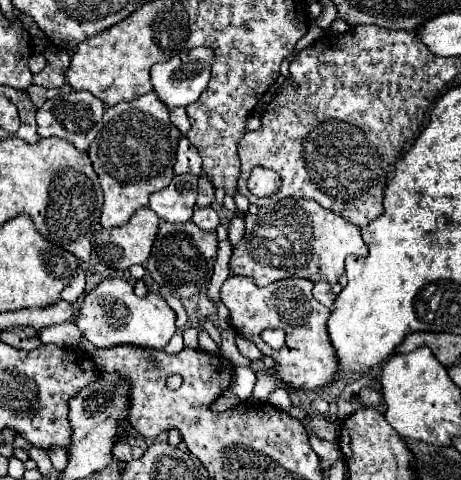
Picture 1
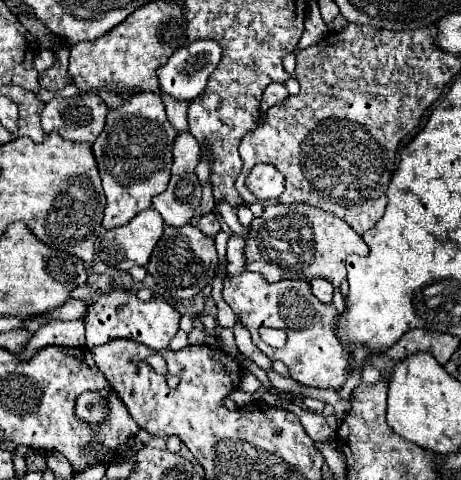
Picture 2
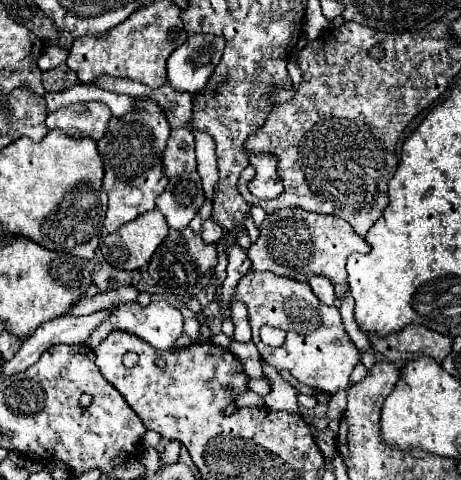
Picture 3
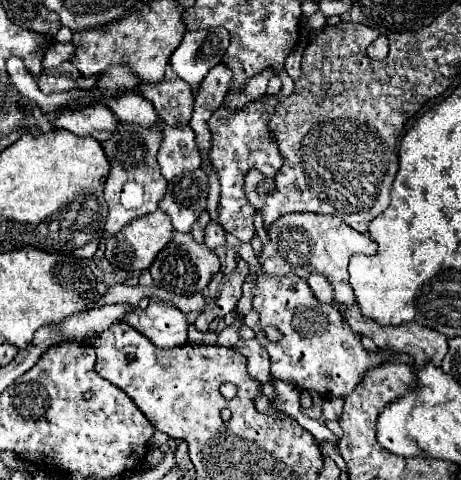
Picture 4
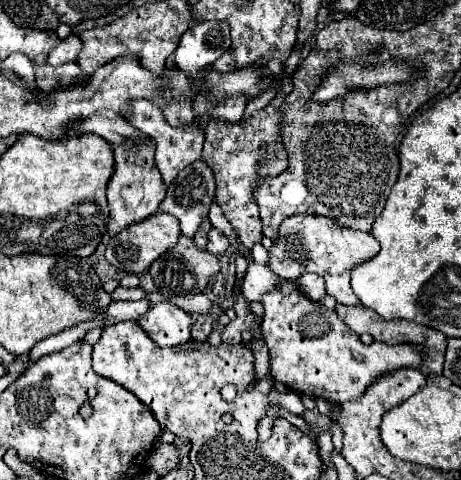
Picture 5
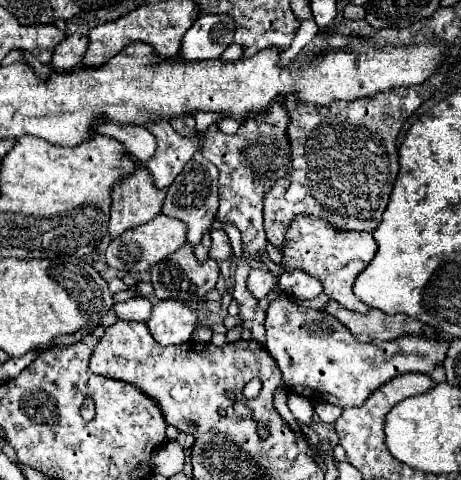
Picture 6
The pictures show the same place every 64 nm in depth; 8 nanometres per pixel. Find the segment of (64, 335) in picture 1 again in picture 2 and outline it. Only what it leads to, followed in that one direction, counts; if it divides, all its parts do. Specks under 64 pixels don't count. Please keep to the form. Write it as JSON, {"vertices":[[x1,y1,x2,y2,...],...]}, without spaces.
{"vertices":[[50,320,42,324,32,338,28,340,26,348,18,354,20,360,30,360,36,356,38,350,46,346,84,346,84,334,86,334,86,324,84,320]]}

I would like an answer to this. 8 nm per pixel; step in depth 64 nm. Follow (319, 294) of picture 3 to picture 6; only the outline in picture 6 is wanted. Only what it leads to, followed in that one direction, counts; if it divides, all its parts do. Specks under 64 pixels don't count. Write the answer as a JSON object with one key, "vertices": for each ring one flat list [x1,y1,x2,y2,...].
{"vertices":[[267,253,262,254,262,262,268,266,268,270,276,276,276,286,282,288,288,296,294,296,298,300,312,300,322,292,322,284,306,274,304,270,288,270,280,264,274,264]]}

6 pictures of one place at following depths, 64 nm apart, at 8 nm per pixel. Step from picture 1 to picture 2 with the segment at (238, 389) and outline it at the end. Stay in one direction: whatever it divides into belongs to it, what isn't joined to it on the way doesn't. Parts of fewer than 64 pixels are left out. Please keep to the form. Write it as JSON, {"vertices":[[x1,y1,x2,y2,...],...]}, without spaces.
{"vertices":[[246,372,246,374,242,376,240,388,242,388,244,392,256,392,260,386,262,386,262,384,260,384,260,380,258,380,258,378,256,378,252,372]]}

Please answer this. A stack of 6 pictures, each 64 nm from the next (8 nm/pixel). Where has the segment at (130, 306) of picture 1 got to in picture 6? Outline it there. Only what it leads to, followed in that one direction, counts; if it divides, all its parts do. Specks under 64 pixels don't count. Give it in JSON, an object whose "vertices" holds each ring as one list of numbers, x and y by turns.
{"vertices":[[160,300,152,308,148,328,162,346,188,342,198,328,198,314,190,306,176,300]]}

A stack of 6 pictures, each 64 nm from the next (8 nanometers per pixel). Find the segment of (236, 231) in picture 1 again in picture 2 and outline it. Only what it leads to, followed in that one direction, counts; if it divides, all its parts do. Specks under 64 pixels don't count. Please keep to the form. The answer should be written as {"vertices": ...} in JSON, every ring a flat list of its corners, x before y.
{"vertices":[[232,234,232,238,228,240,228,254,226,254,226,260,228,260,228,276,238,276,246,270,246,256,244,256,244,240,236,234]]}

